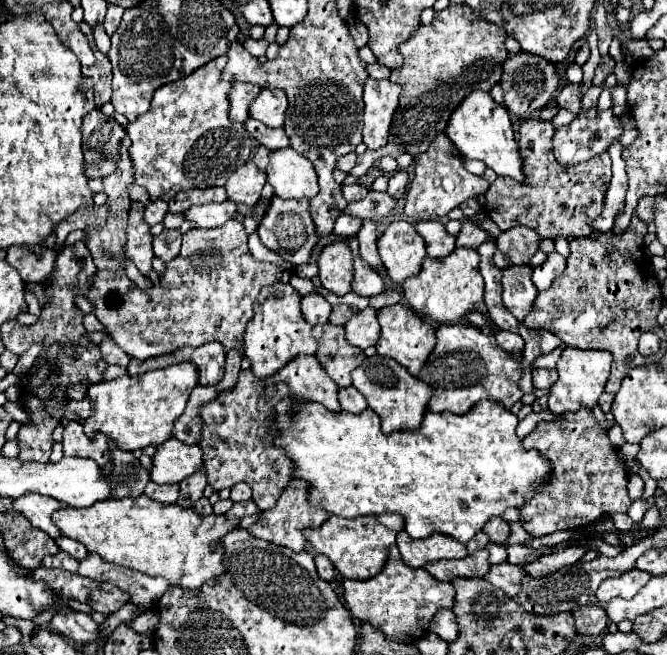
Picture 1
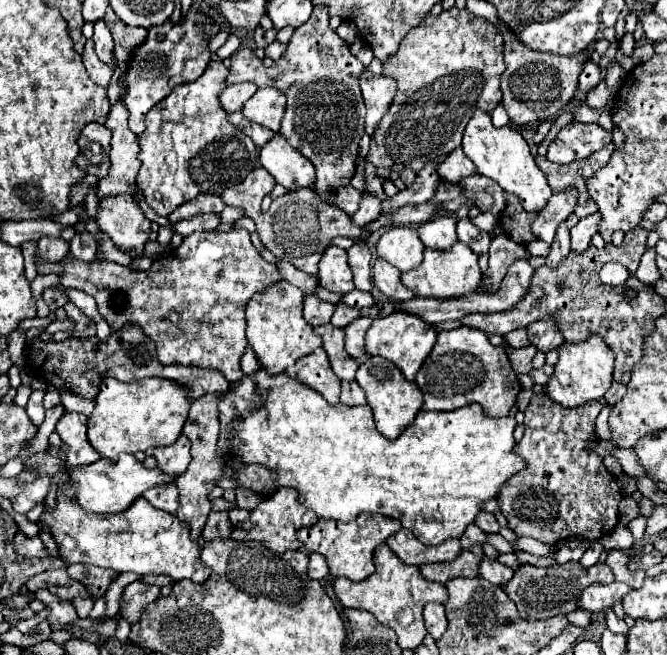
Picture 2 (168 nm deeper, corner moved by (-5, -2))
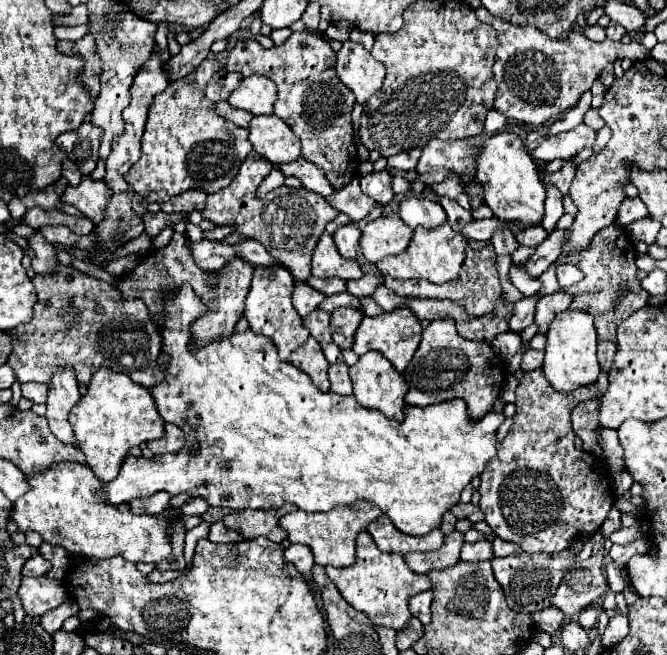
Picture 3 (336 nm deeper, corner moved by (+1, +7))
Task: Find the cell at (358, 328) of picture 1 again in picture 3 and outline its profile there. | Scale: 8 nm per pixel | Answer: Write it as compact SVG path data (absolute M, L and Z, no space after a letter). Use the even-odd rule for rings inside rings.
M338 308L332 312L332 338L344 350L352 348L354 332L360 326L364 314L354 308Z

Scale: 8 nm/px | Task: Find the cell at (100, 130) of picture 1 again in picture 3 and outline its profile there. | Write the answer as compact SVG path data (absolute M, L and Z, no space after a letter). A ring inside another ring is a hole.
M82 122L80 128L60 134L60 146L68 152L70 160L76 162L82 174L90 174L98 162L98 148L102 130L90 122Z

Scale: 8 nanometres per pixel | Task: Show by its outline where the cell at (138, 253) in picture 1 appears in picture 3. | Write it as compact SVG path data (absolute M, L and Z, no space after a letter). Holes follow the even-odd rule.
M84 176L80 186L76 188L68 186L62 194L62 200L66 204L76 206L94 224L100 224L100 220L104 220L104 210L110 198L112 198L112 190L104 184L104 180L96 182L90 176Z

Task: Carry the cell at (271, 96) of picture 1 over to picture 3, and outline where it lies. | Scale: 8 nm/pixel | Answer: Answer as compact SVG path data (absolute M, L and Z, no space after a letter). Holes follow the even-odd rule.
M254 74L242 80L242 84L230 94L228 102L234 108L248 110L252 114L272 114L276 100L276 84L266 76Z

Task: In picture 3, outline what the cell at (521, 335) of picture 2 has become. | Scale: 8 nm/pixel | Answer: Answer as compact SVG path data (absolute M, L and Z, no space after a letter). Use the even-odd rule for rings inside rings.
M522 298L514 304L514 314L510 318L510 330L512 332L522 332L526 326L534 322L534 308L536 308L536 298Z

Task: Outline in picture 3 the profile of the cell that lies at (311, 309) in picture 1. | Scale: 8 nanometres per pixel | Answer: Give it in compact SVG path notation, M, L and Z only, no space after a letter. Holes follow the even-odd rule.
M298 282L294 286L294 294L292 294L292 302L296 312L304 318L308 316L312 310L318 308L318 304L324 300L326 296L322 292L316 292L314 288L310 288L306 282Z

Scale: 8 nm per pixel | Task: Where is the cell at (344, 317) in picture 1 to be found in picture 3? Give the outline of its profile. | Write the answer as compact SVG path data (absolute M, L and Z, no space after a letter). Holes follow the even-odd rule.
M340 292L340 294L332 294L332 296L326 296L326 300L318 306L320 310L326 310L326 312L334 312L336 308L342 308L342 306L350 306L354 300L352 294L348 292Z

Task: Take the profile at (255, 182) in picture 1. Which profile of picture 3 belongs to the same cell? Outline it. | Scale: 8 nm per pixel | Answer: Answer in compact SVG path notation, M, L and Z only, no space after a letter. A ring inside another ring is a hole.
M248 158L238 176L230 182L222 192L214 192L208 196L204 218L212 220L218 226L236 224L238 232L256 238L270 252L272 258L288 266L296 280L306 280L310 276L310 256L316 248L318 238L322 236L328 222L332 222L340 212L332 208L320 194L308 192L306 188L276 188L264 196L264 200L256 200L256 188L270 174L272 164L264 158Z

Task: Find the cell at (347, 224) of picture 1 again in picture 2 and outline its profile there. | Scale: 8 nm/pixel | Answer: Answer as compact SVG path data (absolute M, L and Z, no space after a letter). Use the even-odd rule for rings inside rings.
M362 193L362 201L360 201L360 209L352 215L352 221L358 227L364 227L366 223L374 221L378 215L382 213L382 201L370 193Z

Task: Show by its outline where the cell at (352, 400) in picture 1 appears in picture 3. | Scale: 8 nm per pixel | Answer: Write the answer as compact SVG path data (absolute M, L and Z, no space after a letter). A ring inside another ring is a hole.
M344 362L330 366L328 374L330 374L332 392L336 392L336 394L340 394L340 396L350 396L350 394L354 392L352 380L350 380L350 374L348 374L348 366L346 366Z

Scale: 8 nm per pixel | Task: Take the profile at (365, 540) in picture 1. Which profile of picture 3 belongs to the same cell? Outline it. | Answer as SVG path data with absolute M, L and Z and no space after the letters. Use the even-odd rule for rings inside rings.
M354 502L350 506L340 506L330 512L322 512L322 514L296 510L296 512L282 516L280 526L288 532L288 540L292 544L300 542L300 544L310 546L316 564L342 568L342 566L356 564L356 536L358 532L366 530L368 524L372 524L372 520L376 520L378 516L382 516L382 512L372 502Z

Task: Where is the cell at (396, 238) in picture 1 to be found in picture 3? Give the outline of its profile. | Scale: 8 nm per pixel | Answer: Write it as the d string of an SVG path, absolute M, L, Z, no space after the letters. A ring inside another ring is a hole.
M384 214L364 228L360 248L364 258L376 264L388 256L398 256L404 252L412 240L412 234L412 228L408 228L398 214Z

